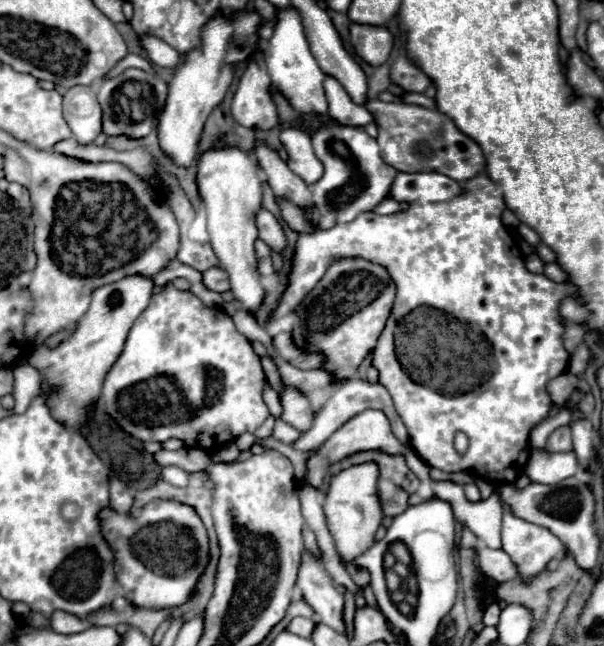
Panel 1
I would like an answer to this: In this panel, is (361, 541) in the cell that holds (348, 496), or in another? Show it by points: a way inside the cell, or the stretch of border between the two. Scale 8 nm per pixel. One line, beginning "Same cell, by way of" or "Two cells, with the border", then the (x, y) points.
Same cell, by way of (366, 507), (366, 526)

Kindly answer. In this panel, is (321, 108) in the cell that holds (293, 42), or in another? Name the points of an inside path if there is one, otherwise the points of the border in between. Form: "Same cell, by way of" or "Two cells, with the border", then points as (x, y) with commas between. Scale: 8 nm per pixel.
Same cell, by way of (307, 67), (308, 99), (319, 106)

